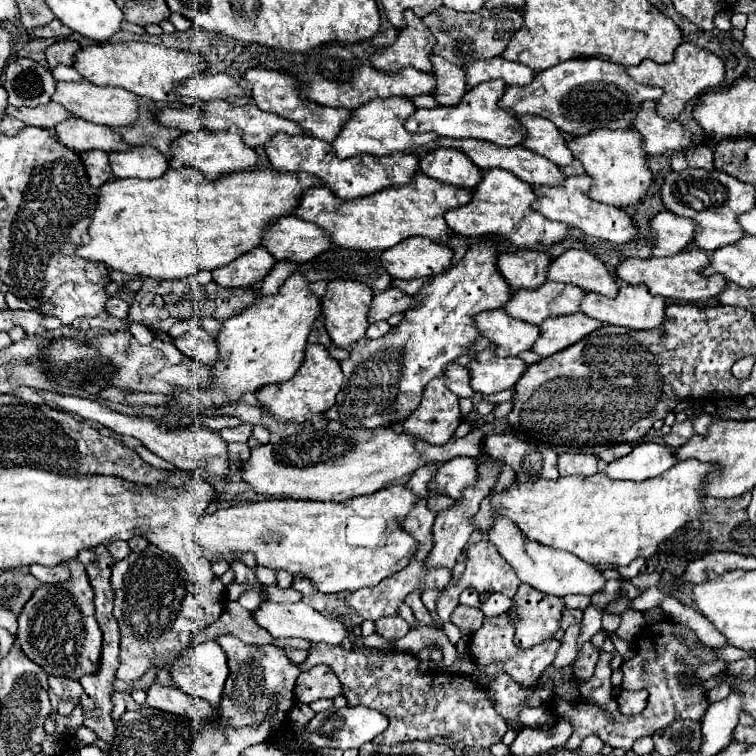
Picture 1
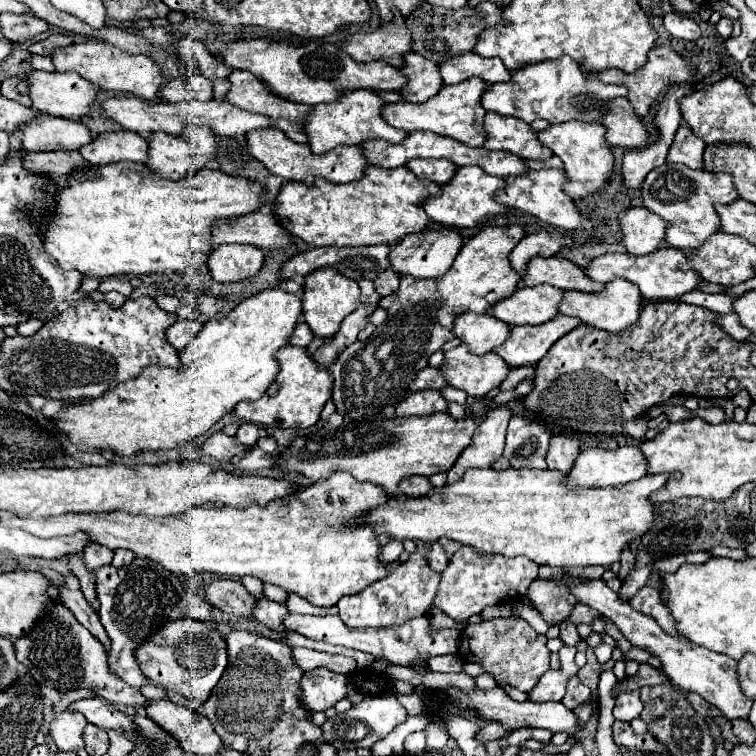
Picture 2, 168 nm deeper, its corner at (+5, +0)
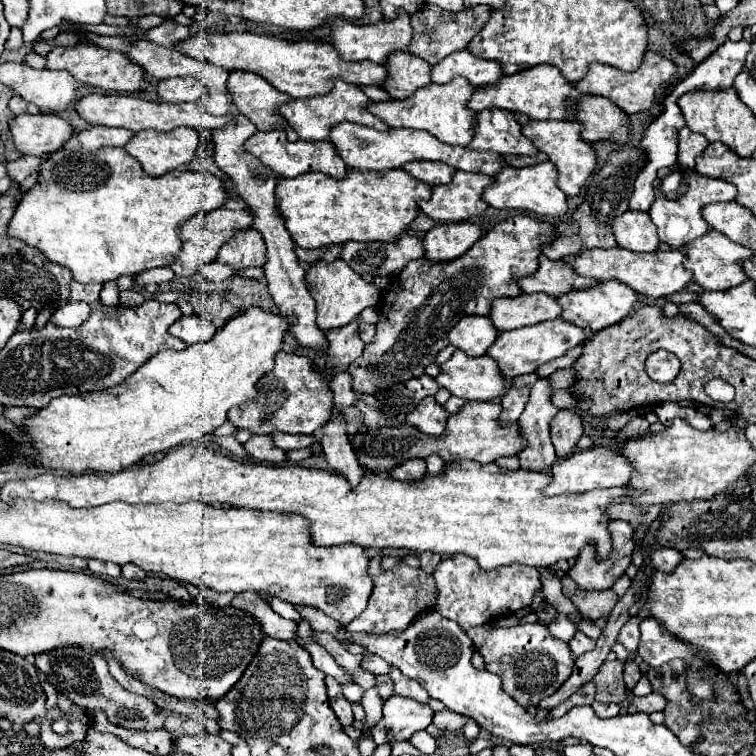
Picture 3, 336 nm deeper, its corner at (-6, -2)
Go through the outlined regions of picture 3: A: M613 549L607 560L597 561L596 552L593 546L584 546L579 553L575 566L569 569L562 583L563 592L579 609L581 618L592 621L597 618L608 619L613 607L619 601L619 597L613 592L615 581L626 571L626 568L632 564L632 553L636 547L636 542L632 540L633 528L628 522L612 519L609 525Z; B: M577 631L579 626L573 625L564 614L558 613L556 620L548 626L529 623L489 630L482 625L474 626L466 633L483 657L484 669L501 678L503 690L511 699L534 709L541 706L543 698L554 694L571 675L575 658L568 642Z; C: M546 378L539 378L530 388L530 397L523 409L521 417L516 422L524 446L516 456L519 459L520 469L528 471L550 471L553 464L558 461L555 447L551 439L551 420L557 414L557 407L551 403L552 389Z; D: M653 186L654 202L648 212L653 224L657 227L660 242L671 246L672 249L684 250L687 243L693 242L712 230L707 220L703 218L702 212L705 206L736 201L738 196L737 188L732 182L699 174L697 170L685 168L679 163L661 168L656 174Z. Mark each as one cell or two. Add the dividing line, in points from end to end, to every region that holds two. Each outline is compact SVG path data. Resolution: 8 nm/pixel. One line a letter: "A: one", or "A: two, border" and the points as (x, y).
A: two, border (565, 577), (569, 578), (581, 590), (610, 589)
B: two, border (548, 626), (548, 630), (553, 635), (567, 643)
C: one
D: one

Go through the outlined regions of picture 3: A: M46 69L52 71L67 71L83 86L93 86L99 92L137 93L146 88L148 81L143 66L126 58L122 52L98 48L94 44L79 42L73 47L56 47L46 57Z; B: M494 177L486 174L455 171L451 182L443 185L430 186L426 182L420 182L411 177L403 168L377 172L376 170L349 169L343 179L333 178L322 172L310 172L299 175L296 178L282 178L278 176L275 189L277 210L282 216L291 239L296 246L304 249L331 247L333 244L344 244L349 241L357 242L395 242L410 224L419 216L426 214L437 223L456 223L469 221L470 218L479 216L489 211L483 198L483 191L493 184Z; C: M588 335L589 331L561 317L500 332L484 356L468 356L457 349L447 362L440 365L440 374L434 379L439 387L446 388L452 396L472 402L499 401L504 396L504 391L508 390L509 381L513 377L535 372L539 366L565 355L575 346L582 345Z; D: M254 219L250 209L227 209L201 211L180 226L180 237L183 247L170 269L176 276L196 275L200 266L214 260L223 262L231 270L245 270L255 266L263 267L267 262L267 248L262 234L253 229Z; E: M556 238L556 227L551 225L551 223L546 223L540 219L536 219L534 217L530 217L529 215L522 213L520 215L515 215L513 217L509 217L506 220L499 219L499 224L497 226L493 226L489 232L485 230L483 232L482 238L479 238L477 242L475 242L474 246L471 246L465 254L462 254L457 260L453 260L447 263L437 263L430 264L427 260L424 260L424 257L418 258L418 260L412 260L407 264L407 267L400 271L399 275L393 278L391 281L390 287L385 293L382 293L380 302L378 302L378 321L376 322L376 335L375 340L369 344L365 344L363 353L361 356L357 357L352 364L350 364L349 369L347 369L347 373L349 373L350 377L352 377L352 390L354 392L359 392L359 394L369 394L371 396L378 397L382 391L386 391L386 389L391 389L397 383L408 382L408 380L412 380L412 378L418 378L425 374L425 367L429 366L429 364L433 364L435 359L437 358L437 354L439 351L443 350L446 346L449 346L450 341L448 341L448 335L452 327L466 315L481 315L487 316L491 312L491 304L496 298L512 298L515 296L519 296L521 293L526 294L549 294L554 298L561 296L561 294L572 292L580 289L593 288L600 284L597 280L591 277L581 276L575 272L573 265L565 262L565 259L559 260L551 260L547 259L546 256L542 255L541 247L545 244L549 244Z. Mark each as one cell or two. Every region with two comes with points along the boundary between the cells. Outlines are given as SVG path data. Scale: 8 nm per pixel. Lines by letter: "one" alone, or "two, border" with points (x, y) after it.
A: one
B: two, border (432, 187), (430, 195), (417, 204), (421, 212)
C: two, border (486, 353), (497, 363), (502, 374), (509, 380)
D: two, border (252, 229), (240, 230), (218, 250), (216, 258)
E: two, border (541, 254), (537, 259), (536, 269), (529, 275), (524, 275), (516, 281), (522, 292)

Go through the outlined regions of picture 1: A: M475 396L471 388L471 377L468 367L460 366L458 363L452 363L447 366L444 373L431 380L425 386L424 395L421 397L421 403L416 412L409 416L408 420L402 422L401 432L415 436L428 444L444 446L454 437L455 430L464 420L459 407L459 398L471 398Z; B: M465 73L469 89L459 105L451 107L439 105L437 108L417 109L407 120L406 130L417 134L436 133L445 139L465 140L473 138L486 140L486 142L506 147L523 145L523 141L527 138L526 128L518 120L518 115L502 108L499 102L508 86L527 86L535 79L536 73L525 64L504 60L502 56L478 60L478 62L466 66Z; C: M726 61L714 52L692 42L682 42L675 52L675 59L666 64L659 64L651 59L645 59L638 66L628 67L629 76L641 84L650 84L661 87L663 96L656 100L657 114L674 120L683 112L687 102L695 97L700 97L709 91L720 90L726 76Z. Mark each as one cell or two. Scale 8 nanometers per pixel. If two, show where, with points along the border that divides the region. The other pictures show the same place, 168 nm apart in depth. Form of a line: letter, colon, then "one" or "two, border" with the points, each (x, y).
A: two, border (444, 373), (444, 384), (458, 398)
B: two, border (508, 85), (498, 78), (478, 83), (469, 88)
C: one

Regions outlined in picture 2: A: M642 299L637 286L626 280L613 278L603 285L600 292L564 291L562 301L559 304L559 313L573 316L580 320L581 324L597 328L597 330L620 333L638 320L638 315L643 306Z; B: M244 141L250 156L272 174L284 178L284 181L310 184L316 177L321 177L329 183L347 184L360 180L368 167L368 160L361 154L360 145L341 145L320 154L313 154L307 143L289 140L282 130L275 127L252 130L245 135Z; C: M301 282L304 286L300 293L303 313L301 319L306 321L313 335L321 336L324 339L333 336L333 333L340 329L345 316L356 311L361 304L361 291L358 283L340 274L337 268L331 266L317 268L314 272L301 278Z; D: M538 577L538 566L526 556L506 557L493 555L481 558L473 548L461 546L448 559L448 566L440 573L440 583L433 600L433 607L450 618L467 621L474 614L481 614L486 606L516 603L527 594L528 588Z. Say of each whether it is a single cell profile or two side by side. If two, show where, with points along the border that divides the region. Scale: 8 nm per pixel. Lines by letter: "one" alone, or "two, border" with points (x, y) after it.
A: one
B: one
C: one
D: one

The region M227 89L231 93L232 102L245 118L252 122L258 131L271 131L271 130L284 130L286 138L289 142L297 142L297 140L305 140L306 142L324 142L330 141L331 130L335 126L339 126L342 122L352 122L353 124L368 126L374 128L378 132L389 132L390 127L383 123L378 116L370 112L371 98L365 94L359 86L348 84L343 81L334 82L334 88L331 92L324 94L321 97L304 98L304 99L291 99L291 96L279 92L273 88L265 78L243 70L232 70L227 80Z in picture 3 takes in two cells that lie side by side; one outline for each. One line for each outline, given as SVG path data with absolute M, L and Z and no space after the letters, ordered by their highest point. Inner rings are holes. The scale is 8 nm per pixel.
M232 70L227 80L227 89L231 93L232 102L245 118L248 118L252 122L256 130L258 131L271 131L271 130L284 130L286 138L289 142L297 142L300 140L297 131L286 122L280 112L280 108L288 102L291 102L291 96L279 92L276 88L273 88L265 78L254 74L253 72L247 72L243 70Z
M336 81L331 92L321 97L291 99L291 102L280 108L280 112L285 117L286 122L297 131L300 139L306 142L324 142L330 141L331 130L342 122L368 126L368 128L374 128L378 132L389 132L390 127L370 112L371 103L371 98L359 86Z

